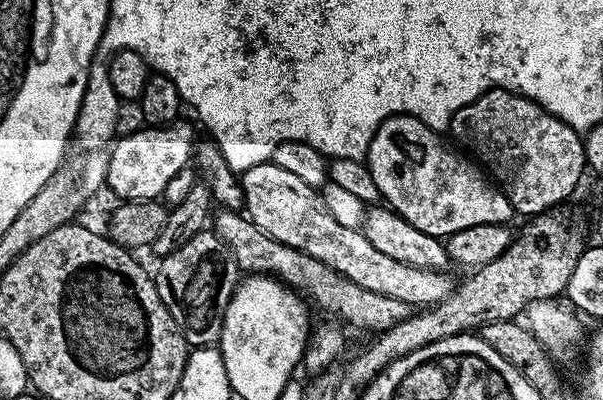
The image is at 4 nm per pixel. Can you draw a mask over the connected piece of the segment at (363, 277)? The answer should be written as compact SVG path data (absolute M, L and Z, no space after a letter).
M271 163L248 167L248 171L240 174L240 184L245 212L250 221L256 223L256 227L260 227L260 231L264 231L264 235L272 235L272 239L276 239L288 247L296 247L300 251L320 259L320 263L328 263L328 267L332 267L340 275L352 279L352 283L364 287L364 291L376 291L376 295L388 295L388 299L400 299L400 303L408 303L412 307L429 307L448 299L448 295L454 289L456 281L455 278L449 277L449 272L408 267L408 263L400 263L397 259L392 259L388 255L383 255L381 251L376 251L376 247L372 247L372 243L368 243L368 239L361 231L349 229L336 223L336 219L332 219L332 215L326 210L319 190L304 183L299 176L292 175L291 172L281 167Z

